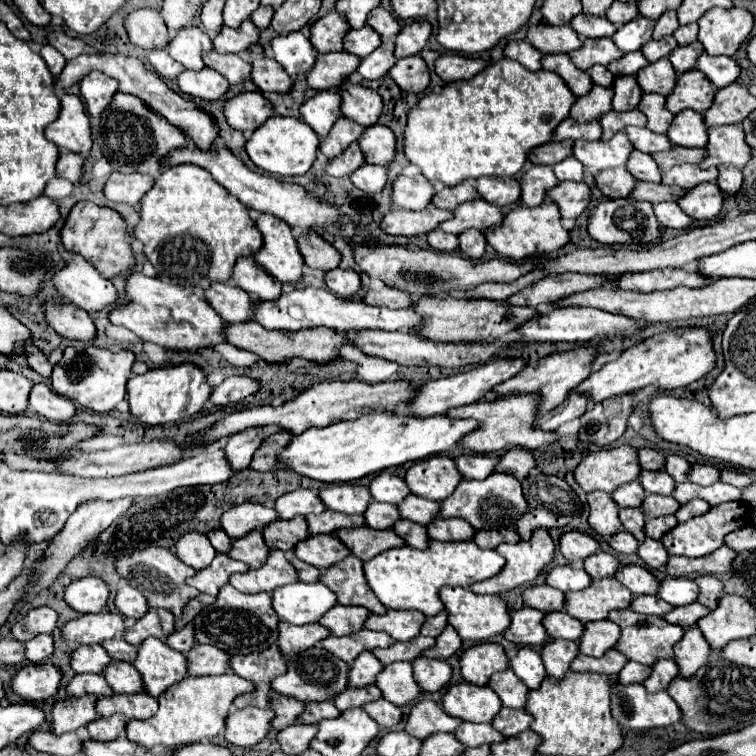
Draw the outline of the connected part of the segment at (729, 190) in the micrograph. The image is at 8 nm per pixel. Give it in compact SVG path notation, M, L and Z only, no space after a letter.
M720 166L718 168L718 178L716 178L716 186L726 192L726 194L734 194L738 192L742 184L742 172L734 166Z

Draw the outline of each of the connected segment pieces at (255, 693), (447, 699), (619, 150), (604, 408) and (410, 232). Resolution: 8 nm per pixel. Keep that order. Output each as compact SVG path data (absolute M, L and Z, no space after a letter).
M272 644L262 652L252 652L248 656L236 654L230 658L230 672L252 680L254 690L250 694L240 694L232 704L234 708L244 708L256 704L258 708L266 708L270 702L270 682L272 678L286 672L284 656L280 654L278 646Z
M468 682L452 684L442 698L444 712L468 722L492 722L500 710L500 698L488 686L474 686Z
M618 132L608 142L604 142L604 140L596 140L596 142L576 140L574 148L572 148L574 158L578 158L584 164L584 168L594 168L594 170L624 166L630 152L632 152L632 144L628 142L624 132Z
M614 396L612 400L602 400L590 404L588 412L580 418L582 428L578 432L580 440L606 446L624 434L628 416L632 414L632 396Z
M436 206L424 208L424 212L404 212L404 210L390 210L382 222L380 228L388 234L400 234L400 236L416 236L426 234L434 230L440 222L450 220L452 212L440 210Z

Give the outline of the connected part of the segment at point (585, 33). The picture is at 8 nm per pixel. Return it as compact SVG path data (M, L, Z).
M588 14L574 16L570 26L576 30L580 38L602 38L602 36L612 36L616 32L616 26L610 24L606 18L588 16Z

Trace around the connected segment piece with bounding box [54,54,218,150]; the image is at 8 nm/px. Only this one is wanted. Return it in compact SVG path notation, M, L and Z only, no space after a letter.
M122 54L76 56L74 60L68 60L66 66L64 66L64 72L60 72L60 76L56 76L56 80L54 80L56 92L64 92L70 86L78 84L90 70L106 72L108 76L112 76L114 80L118 80L122 92L134 94L140 100L144 100L154 112L162 114L166 120L170 120L170 124L174 124L176 128L180 128L184 132L184 136L188 136L200 150L210 150L210 144L218 138L218 128L216 128L216 124L214 124L214 120L212 120L210 114L206 114L204 110L196 108L196 104L192 100L184 100L180 94L176 94L174 90L170 90L154 72L146 70L140 60L130 58L130 56L122 56Z

